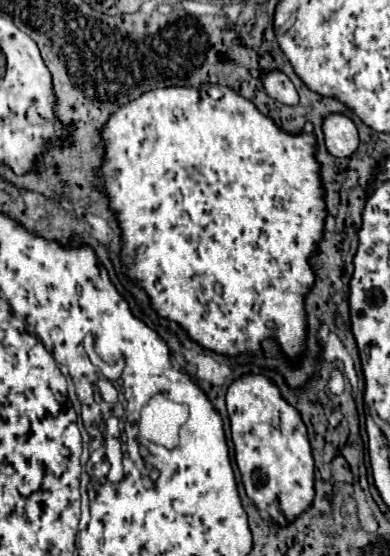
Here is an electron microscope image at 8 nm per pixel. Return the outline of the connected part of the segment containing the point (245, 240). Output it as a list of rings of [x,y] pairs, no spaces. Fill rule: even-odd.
[[[216,85],[216,87],[164,87],[156,91],[148,91],[140,99],[128,103],[128,107],[120,107],[112,119],[104,125],[102,131],[104,147],[106,147],[106,165],[102,167],[106,191],[112,201],[112,209],[118,215],[124,239],[124,269],[132,281],[136,281],[152,301],[152,307],[170,321],[180,323],[194,341],[202,347],[238,355],[242,351],[260,353],[260,341],[266,337],[276,337],[288,357],[296,357],[304,351],[304,333],[306,333],[306,315],[304,315],[304,295],[314,283],[314,273],[308,265],[308,257],[316,251],[316,243],[320,241],[324,227],[324,191],[320,189],[318,169],[320,165],[314,159],[316,139],[312,133],[312,123],[304,125],[302,135],[290,135],[276,127],[276,123],[264,117],[248,99],[240,97],[236,91]]]

